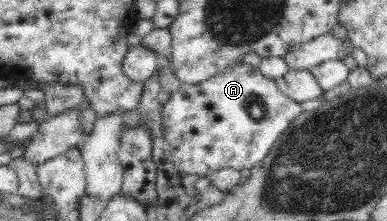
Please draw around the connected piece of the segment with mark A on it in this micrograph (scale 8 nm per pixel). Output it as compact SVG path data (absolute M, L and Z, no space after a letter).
M239 61L198 84L181 83L163 104L162 120L175 167L186 174L208 177L210 173L226 167L236 170L252 168L264 158L273 142L290 127L300 111L300 103L280 92L275 79L266 78L257 67Z

